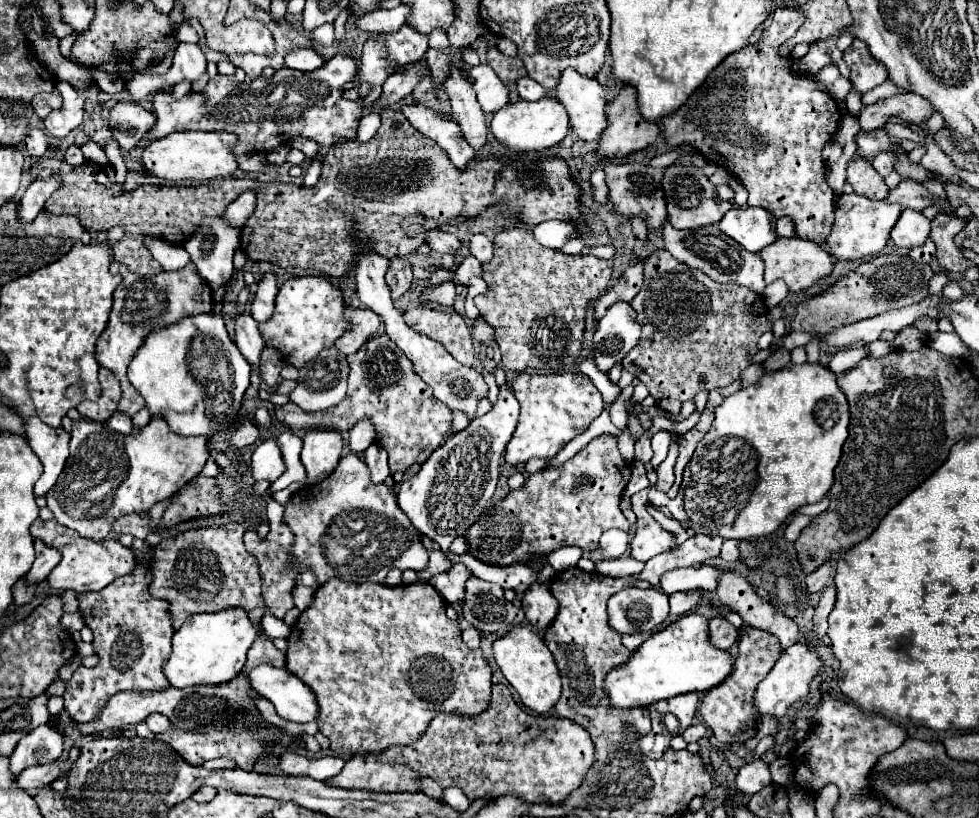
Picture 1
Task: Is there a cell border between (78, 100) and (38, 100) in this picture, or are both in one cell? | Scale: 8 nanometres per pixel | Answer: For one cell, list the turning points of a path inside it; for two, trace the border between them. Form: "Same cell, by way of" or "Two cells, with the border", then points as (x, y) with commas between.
Two cells, with the border (43, 120), (45, 120), (45, 117), (47, 117), (49, 113), (52, 113), (55, 109), (60, 109), (62, 107), (62, 95), (58, 91)

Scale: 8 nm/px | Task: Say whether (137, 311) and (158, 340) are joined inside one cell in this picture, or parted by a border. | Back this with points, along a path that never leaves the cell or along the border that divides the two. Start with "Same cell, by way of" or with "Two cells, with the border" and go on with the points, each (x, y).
Two cells, with the border (129, 367), (139, 347), (143, 345), (144, 340), (153, 331), (164, 329), (166, 326), (173, 325), (173, 323), (179, 322), (181, 319), (190, 317)

